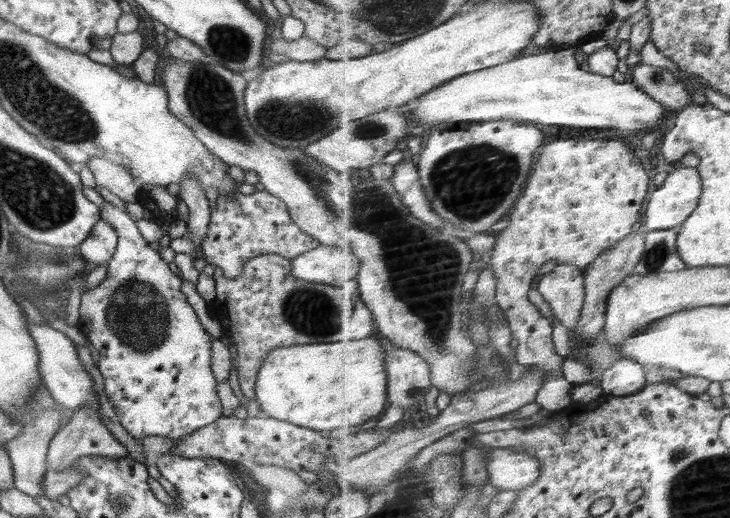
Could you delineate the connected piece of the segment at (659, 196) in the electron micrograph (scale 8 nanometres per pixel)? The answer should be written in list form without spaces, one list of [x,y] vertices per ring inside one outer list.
[[[683,165],[677,170],[671,170],[664,184],[655,189],[647,203],[644,229],[655,231],[681,225],[699,207],[702,195],[703,178],[699,168]]]

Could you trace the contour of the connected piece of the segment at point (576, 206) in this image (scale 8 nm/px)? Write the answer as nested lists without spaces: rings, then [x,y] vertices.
[[[572,138],[572,140],[554,140],[554,142],[550,142],[548,146],[542,146],[542,150],[540,150],[540,160],[535,162],[533,172],[529,178],[530,182],[528,182],[526,186],[526,194],[523,194],[520,200],[512,209],[511,214],[511,225],[508,226],[506,230],[503,230],[499,234],[498,242],[496,243],[495,249],[493,250],[493,257],[491,260],[491,269],[496,273],[497,279],[499,280],[499,285],[497,288],[497,299],[499,300],[499,305],[507,311],[507,317],[511,322],[511,329],[513,332],[513,337],[519,341],[519,346],[517,347],[517,362],[520,365],[533,365],[536,367],[540,367],[542,371],[546,371],[548,373],[548,380],[546,380],[546,384],[544,384],[544,388],[540,389],[540,392],[537,394],[537,400],[535,401],[539,405],[542,406],[543,409],[547,409],[550,411],[558,412],[565,409],[568,409],[573,402],[573,390],[574,384],[569,382],[565,378],[564,372],[564,362],[565,357],[560,356],[558,352],[556,352],[556,346],[554,346],[554,326],[556,321],[550,320],[550,318],[546,318],[546,316],[542,315],[542,310],[530,302],[530,292],[532,292],[532,288],[534,286],[534,281],[537,280],[538,274],[540,272],[540,266],[544,266],[550,260],[557,260],[561,262],[561,264],[572,263],[578,266],[581,266],[584,270],[586,270],[590,265],[598,260],[598,258],[602,257],[603,254],[614,248],[620,241],[624,240],[626,237],[629,237],[630,234],[633,233],[634,224],[642,218],[642,208],[644,208],[644,202],[646,202],[646,196],[650,194],[648,190],[650,190],[650,176],[648,176],[648,170],[644,168],[644,164],[642,164],[642,160],[622,142],[622,140],[586,140],[586,138]]]

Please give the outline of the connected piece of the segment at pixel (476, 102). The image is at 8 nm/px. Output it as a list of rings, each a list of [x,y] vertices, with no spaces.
[[[579,46],[570,47],[569,49],[553,50],[547,49],[546,52],[540,52],[538,54],[526,55],[518,57],[517,59],[495,66],[494,68],[488,68],[479,70],[478,72],[471,72],[470,74],[462,75],[461,77],[454,78],[450,82],[446,82],[440,88],[425,94],[413,102],[414,115],[416,120],[420,119],[420,124],[444,124],[444,122],[466,122],[466,120],[482,120],[482,122],[488,122],[488,120],[502,120],[502,118],[512,118],[512,120],[518,120],[518,122],[540,122],[540,124],[562,124],[562,126],[578,126],[578,128],[620,128],[627,132],[649,132],[650,128],[658,128],[666,118],[668,118],[668,108],[663,105],[662,102],[658,102],[657,98],[648,94],[642,89],[636,82],[625,81],[624,83],[614,80],[613,77],[609,77],[603,74],[596,74],[592,70],[587,71],[581,67],[580,62],[576,60],[576,54],[578,54]]]

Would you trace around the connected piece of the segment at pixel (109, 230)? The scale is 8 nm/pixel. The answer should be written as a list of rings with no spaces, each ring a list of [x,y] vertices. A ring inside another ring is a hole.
[[[100,219],[88,234],[88,238],[79,244],[80,254],[84,260],[95,268],[107,264],[117,247],[117,234],[112,225]]]

